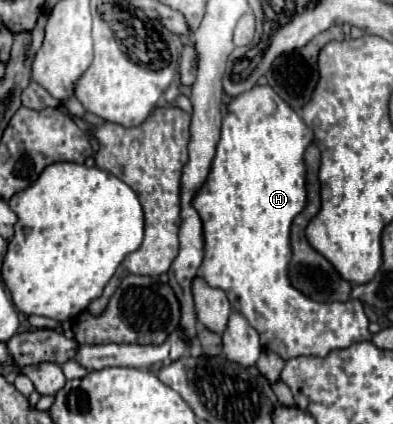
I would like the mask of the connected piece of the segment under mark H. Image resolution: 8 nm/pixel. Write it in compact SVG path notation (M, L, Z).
M255 86L243 94L239 94L237 98L231 100L229 108L227 108L227 116L223 118L223 126L221 126L221 140L217 144L217 152L215 152L215 160L211 166L211 172L205 180L205 184L199 188L199 192L193 198L193 208L199 212L201 220L203 220L203 236L205 236L205 258L203 264L199 268L199 276L213 288L221 288L227 298L231 300L231 306L235 312L243 314L247 318L247 322L259 332L261 336L261 346L265 350L275 352L277 356L281 356L283 360L295 358L295 356L327 356L331 350L339 350L339 348L349 348L355 342L363 342L363 340L371 340L371 332L369 332L369 320L363 312L363 306L359 300L347 300L347 302L315 302L309 296L305 296L301 290L297 290L291 284L289 278L289 262L291 262L291 242L289 242L289 234L291 234L291 222L293 218L305 208L305 200L307 200L307 190L305 190L305 160L303 154L307 150L307 146L313 142L313 132L311 128L305 126L305 122L295 114L293 108L289 108L269 86Z

